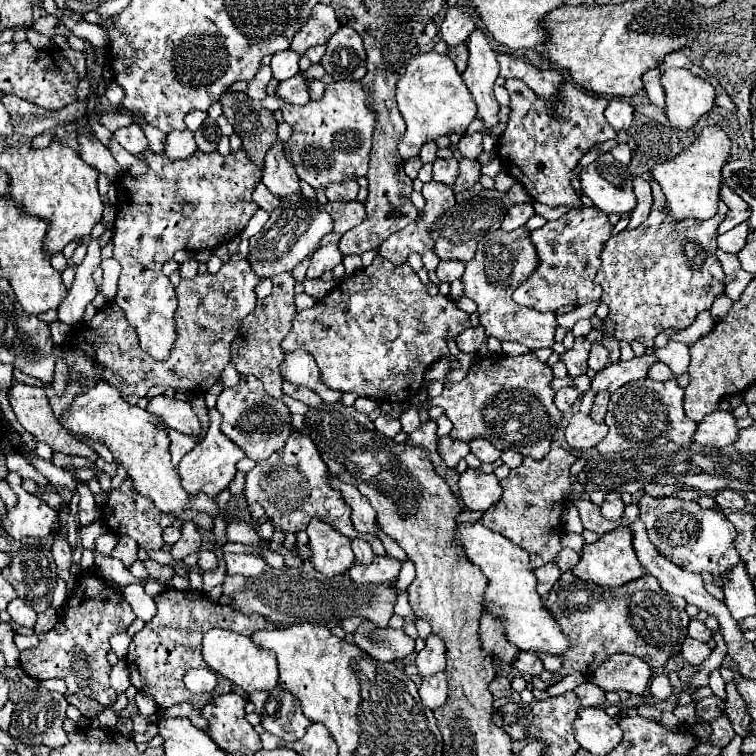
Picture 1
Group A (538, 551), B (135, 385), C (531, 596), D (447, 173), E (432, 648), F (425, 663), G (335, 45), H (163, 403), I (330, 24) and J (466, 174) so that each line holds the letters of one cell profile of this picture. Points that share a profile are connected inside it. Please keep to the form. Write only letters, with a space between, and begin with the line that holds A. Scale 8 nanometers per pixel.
A
B
C
D
E F
G
H
I
J

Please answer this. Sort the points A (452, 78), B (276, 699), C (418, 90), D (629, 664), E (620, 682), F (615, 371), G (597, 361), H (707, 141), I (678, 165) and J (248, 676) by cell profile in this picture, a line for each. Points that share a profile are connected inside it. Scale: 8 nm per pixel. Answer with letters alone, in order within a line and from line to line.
A C
B
D E
F
G
H I
J

